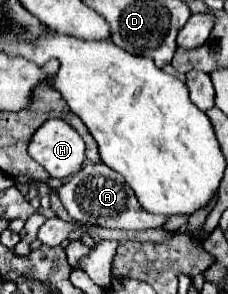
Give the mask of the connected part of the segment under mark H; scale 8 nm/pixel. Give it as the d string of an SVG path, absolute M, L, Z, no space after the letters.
M46 120L32 136L28 154L48 170L52 178L70 178L86 162L86 148L80 134L64 120Z

